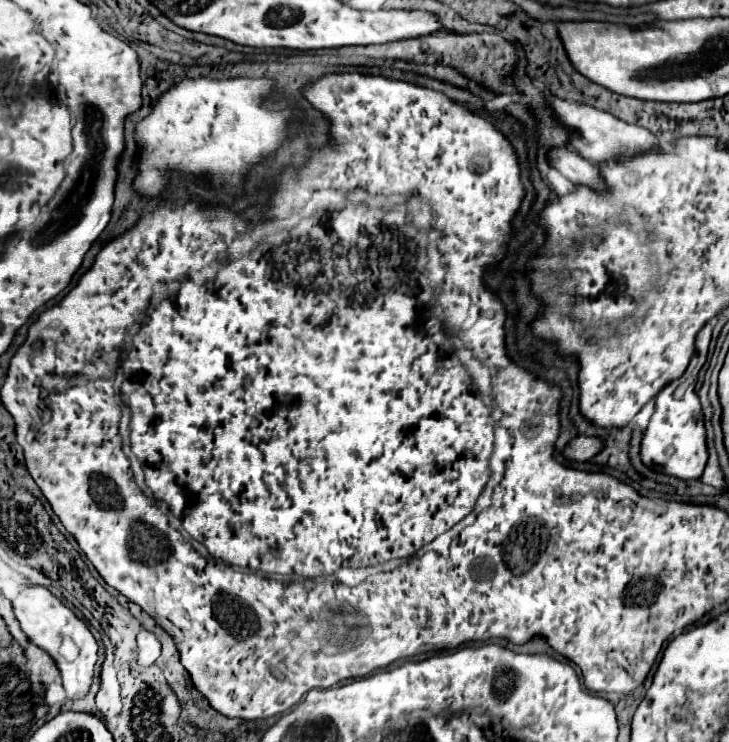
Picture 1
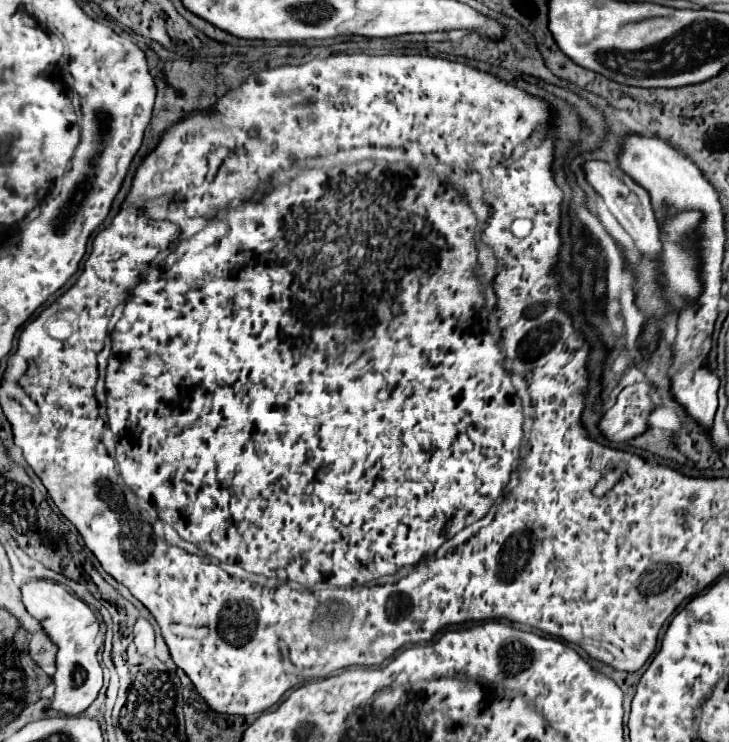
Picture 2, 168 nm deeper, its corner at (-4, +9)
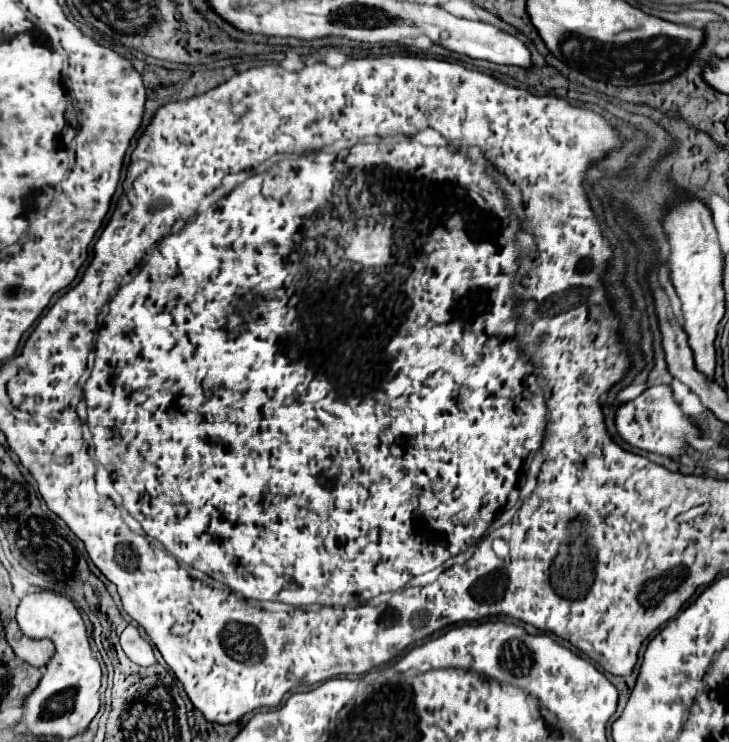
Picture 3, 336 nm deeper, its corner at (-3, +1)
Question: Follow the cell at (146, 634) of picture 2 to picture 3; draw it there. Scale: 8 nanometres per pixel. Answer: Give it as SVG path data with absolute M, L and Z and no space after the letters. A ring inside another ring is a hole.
M127 625L125 631L121 633L121 647L123 647L125 655L137 665L149 667L149 665L155 663L155 655L153 655L151 643L133 625Z

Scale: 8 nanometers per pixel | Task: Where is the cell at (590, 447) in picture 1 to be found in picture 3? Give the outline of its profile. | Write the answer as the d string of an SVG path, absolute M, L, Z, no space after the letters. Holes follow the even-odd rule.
M667 385L649 387L633 401L621 405L615 415L615 427L621 439L627 441L631 447L639 447L667 457L675 457L687 451L685 435L699 435L699 429L679 409L679 403L673 399L673 391Z

